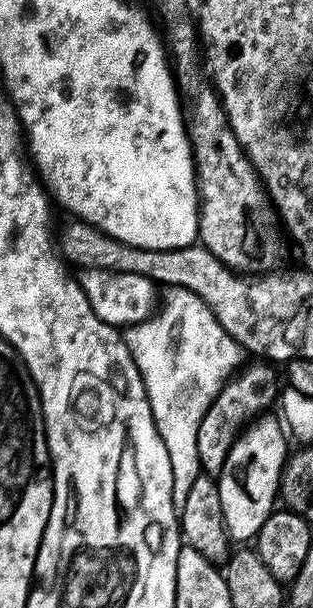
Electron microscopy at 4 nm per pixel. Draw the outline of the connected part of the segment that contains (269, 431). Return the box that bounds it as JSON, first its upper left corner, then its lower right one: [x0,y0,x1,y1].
[215,415,287,543]

